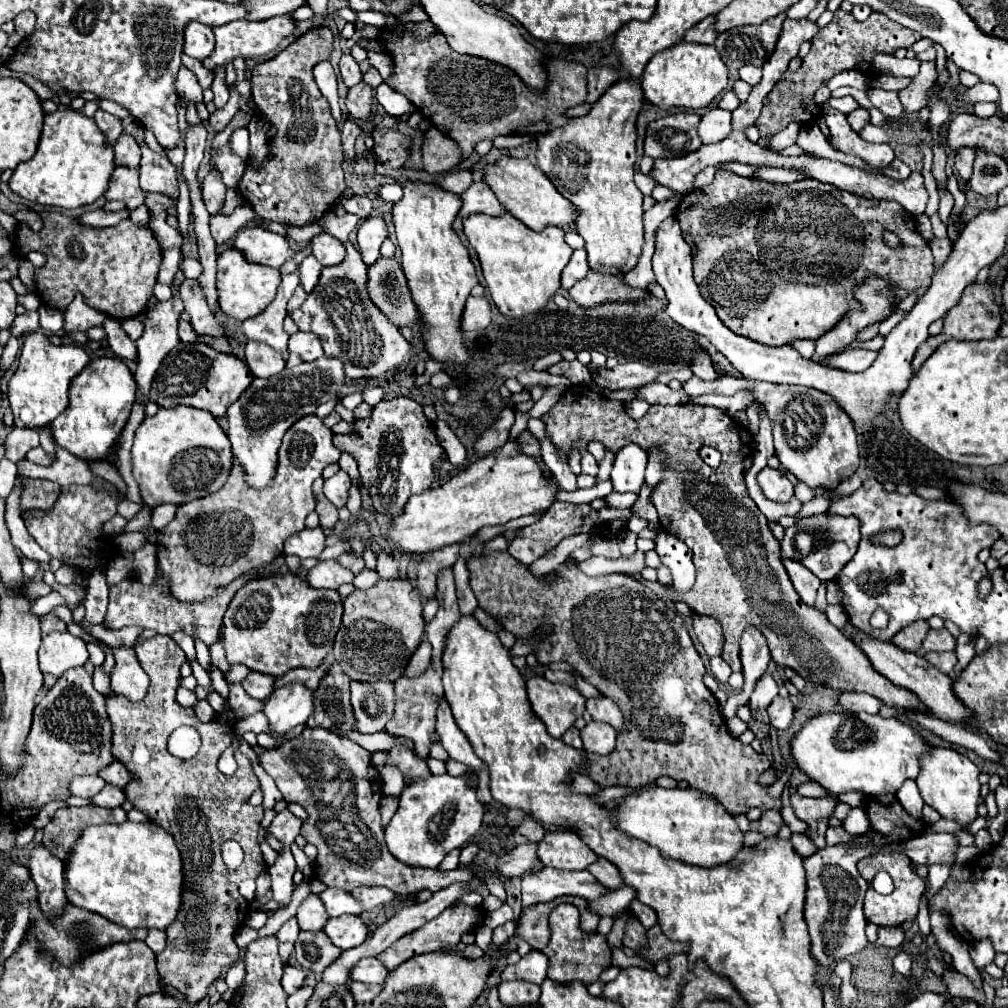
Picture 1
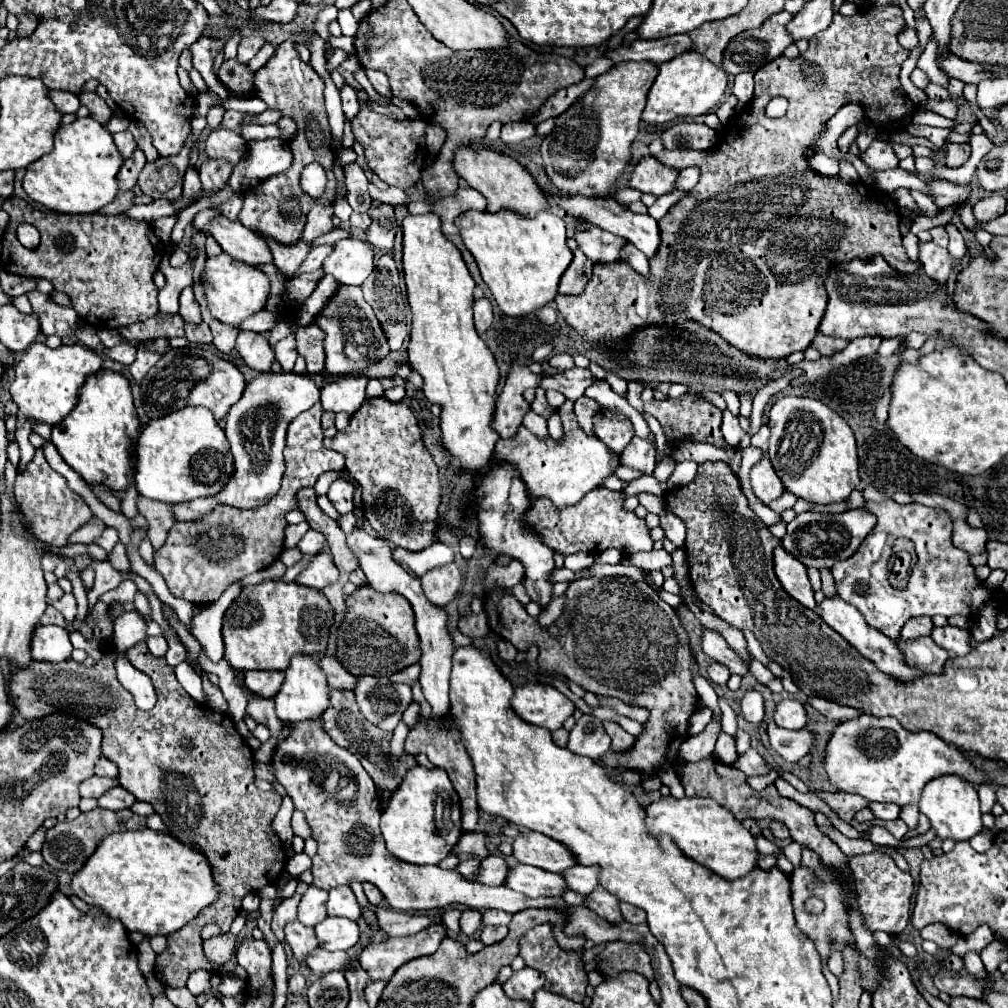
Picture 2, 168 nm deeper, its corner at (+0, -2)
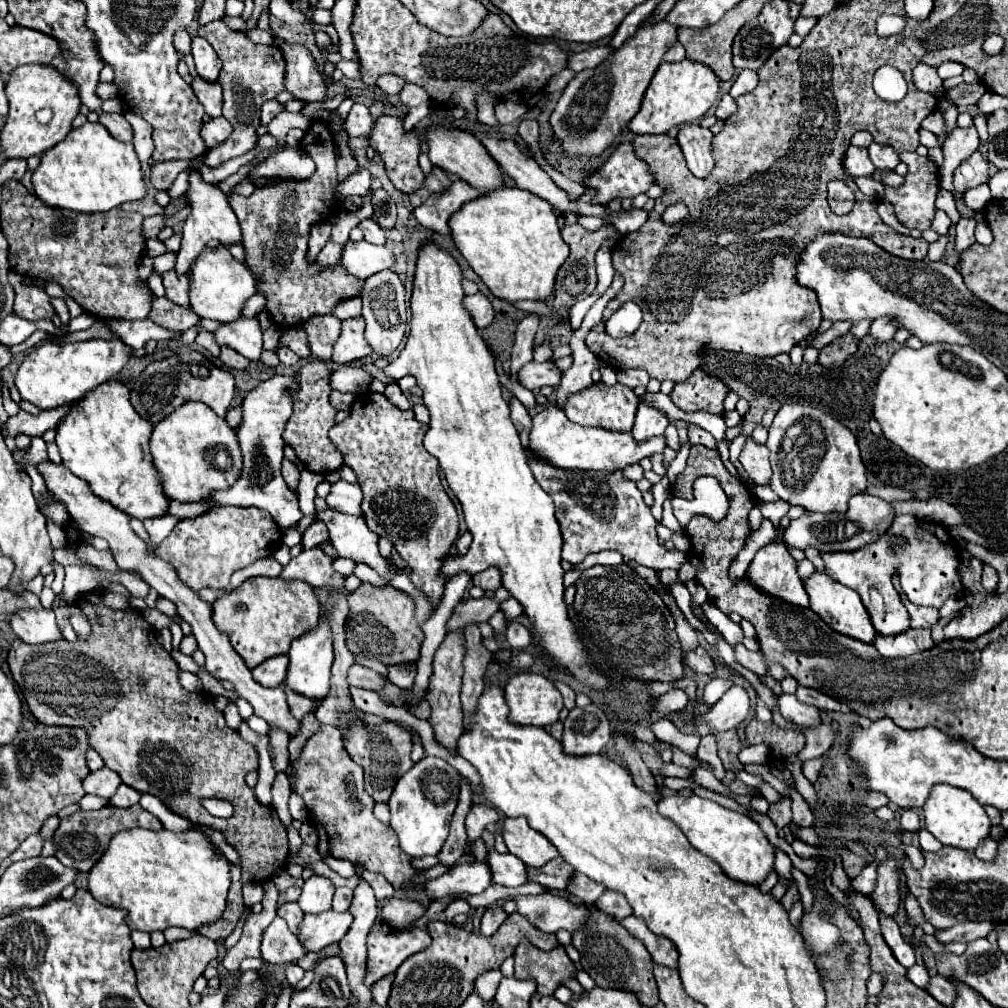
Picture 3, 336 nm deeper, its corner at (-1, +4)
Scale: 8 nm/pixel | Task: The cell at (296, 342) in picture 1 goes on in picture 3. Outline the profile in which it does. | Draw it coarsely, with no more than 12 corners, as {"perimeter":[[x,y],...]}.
{"perimeter":[[313,316],[305,334],[313,360],[329,360],[341,320]]}

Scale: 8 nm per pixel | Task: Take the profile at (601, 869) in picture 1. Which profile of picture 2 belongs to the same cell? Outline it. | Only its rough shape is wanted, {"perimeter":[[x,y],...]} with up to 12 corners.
{"perimeter":[[580,866],[562,872],[566,886],[588,896],[598,884],[598,866]]}

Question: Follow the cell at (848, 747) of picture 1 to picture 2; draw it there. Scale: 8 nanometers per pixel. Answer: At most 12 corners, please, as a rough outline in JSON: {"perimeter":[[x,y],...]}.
{"perimeter":[[862,714],[836,726],[834,788],[900,808],[926,782],[994,782],[936,734]]}

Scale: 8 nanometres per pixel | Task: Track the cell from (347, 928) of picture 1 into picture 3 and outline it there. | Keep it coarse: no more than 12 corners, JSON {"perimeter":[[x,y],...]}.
{"perimeter":[[351,912],[305,914],[299,940],[319,952],[351,928]]}

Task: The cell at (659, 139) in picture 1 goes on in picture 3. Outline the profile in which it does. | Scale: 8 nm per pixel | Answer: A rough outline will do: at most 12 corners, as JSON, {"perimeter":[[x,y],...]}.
{"perimeter":[[683,124],[677,142],[689,170],[709,176],[713,132],[699,124]]}

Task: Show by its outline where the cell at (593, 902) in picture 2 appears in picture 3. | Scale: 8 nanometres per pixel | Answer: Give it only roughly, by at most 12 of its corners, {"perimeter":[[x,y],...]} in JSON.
{"perimeter":[[575,872],[567,890],[591,906],[605,886]]}

